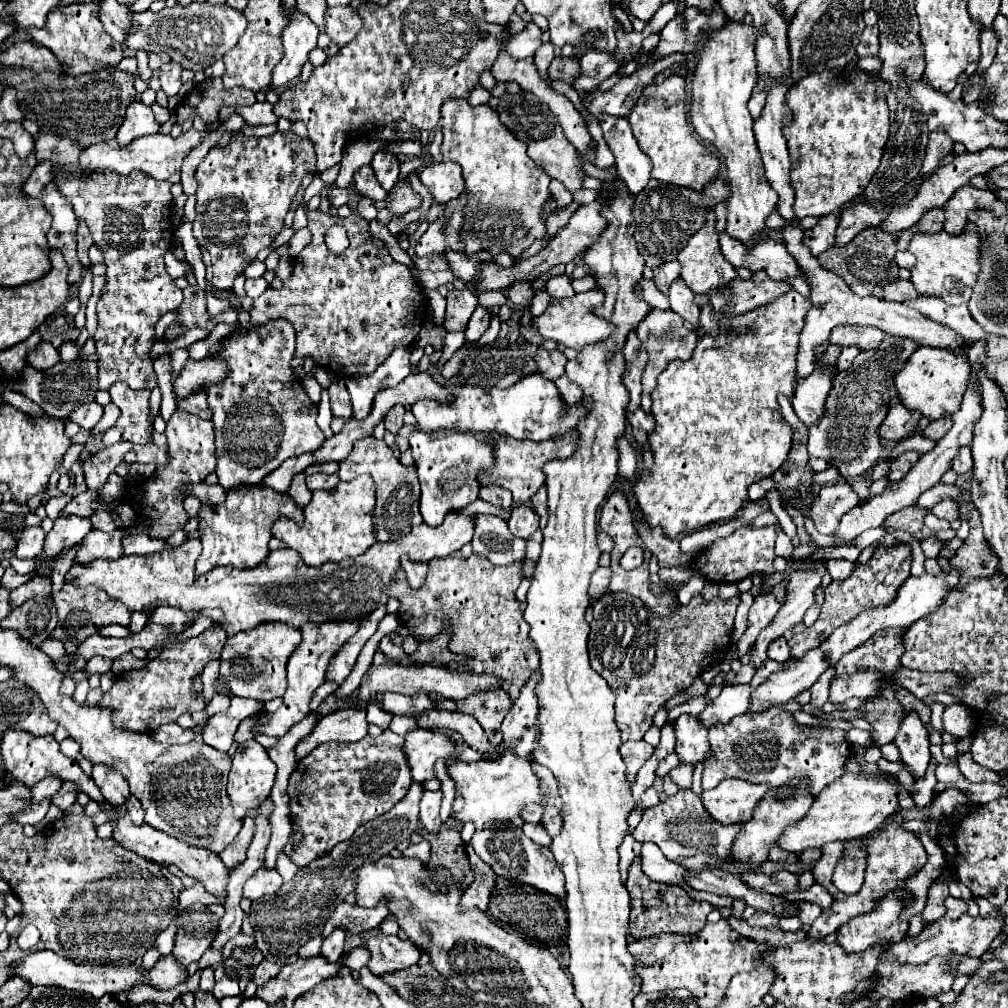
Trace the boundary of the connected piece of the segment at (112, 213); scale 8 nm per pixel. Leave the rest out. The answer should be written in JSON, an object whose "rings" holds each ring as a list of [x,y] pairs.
{"rings":[[[40,132],[36,136],[36,156],[38,160],[52,160],[58,162],[60,168],[56,170],[56,184],[58,190],[70,200],[74,206],[76,216],[82,216],[92,232],[94,244],[104,254],[106,264],[106,284],[102,290],[102,296],[98,300],[98,330],[94,336],[96,342],[96,354],[98,354],[98,388],[108,390],[114,382],[122,380],[130,388],[140,390],[148,388],[152,390],[156,386],[156,372],[152,368],[152,360],[148,358],[150,346],[154,344],[154,324],[162,314],[168,310],[176,310],[182,304],[182,290],[174,284],[174,278],[166,272],[164,254],[172,246],[172,222],[170,222],[170,206],[172,206],[172,194],[170,194],[170,182],[168,180],[154,180],[148,174],[142,174],[140,170],[134,170],[128,176],[122,176],[114,170],[104,172],[80,172],[76,170],[76,144],[68,142],[64,138],[58,138],[54,134]]]}

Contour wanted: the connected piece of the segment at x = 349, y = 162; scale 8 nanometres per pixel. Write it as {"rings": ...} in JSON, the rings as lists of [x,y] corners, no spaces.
{"rings":[[[378,140],[378,142],[354,142],[346,148],[344,152],[344,158],[342,158],[342,168],[340,168],[340,174],[338,174],[338,180],[330,186],[330,188],[348,188],[352,178],[354,178],[354,172],[368,164],[372,154],[376,154],[376,150],[380,150],[382,146],[386,144],[386,140]]]}

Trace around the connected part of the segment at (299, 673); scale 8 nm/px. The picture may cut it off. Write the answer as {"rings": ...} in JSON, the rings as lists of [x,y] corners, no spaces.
{"rings":[[[350,620],[350,622],[324,622],[324,624],[310,624],[310,626],[302,626],[302,644],[298,646],[298,650],[290,656],[287,663],[287,681],[288,687],[283,696],[284,706],[280,706],[274,714],[262,714],[258,720],[256,718],[246,718],[240,722],[236,734],[234,734],[234,742],[236,748],[240,750],[244,742],[254,740],[256,734],[266,734],[266,736],[284,736],[294,724],[298,724],[304,716],[308,716],[310,712],[310,700],[314,690],[324,684],[326,680],[326,672],[328,666],[334,658],[334,654],[338,654],[338,650],[346,644],[346,640],[356,634],[360,620]]]}

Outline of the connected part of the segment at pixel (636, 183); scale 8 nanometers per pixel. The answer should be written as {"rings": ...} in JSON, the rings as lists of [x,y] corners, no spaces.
{"rings":[[[602,114],[600,128],[604,132],[604,138],[616,158],[618,176],[624,178],[628,190],[632,194],[638,194],[650,180],[650,158],[640,150],[628,118],[618,118],[610,114]]]}

